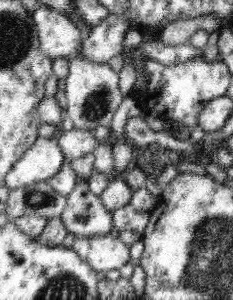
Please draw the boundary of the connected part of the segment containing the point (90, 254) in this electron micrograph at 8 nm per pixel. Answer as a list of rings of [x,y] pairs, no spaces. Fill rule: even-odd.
[[[111,234],[75,237],[72,250],[93,270],[119,270],[130,259],[130,246]]]

